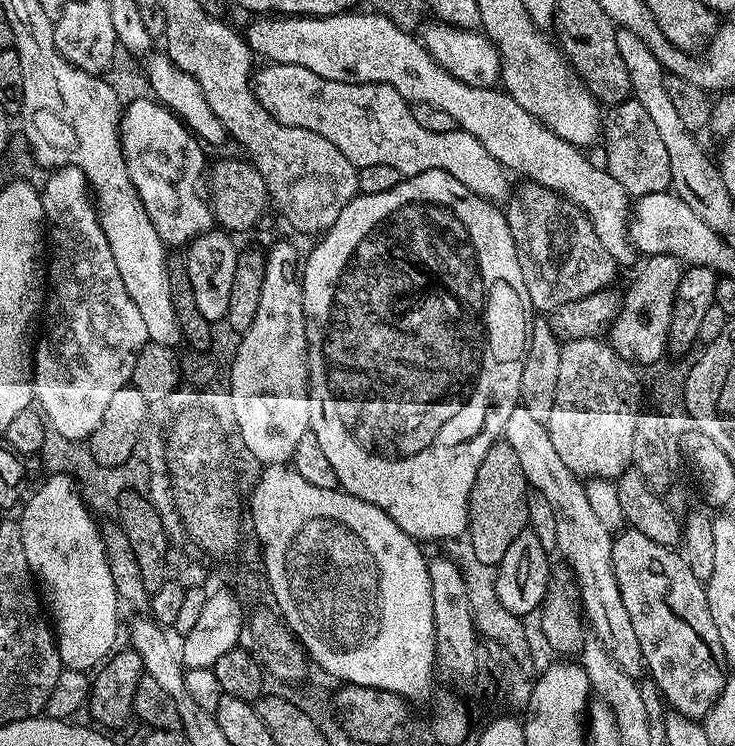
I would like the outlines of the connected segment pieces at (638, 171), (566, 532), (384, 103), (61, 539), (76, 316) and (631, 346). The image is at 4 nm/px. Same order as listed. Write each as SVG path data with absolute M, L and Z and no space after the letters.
M635 98L623 100L621 104L613 104L607 109L602 120L602 145L604 144L604 156L608 159L606 170L628 191L629 197L639 198L646 194L658 194L671 189L672 178L670 176L670 154L666 152L666 145L662 142L662 134L658 134L658 126L646 114L646 109Z
M522 406L517 407L515 416L512 416L511 422L508 423L504 438L518 455L518 462L523 467L529 487L545 495L545 499L549 500L554 509L554 519L557 521L557 553L567 560L565 563L577 583L578 600L582 605L583 615L591 631L592 628L596 631L593 632L595 639L602 642L610 658L617 660L624 672L639 673L644 655L638 646L638 634L634 634L634 622L630 622L630 613L626 611L626 602L622 602L622 590L618 590L617 575L613 570L614 538L590 507L584 490L585 483L573 475L566 462L560 459L554 442L550 440L547 425L543 421L532 419Z
M271 62L263 65L265 68L255 73L254 91L260 104L277 120L290 126L299 128L309 128L314 130L314 134L322 134L350 162L356 165L357 169L366 166L394 166L394 170L400 172L401 177L417 176L426 170L442 170L458 182L462 182L476 193L493 202L507 201L510 196L508 188L509 173L496 159L474 138L469 132L431 132L425 130L423 126L418 126L418 121L414 119L412 104L394 90L394 86L389 84L353 84L347 80L327 80L326 78L306 70L306 66L294 66L293 64L273 64Z
M52 474L49 480L23 505L24 513L18 516L22 534L22 550L26 550L26 562L33 577L38 581L43 603L50 613L51 623L56 633L56 645L60 651L60 663L64 668L88 672L108 659L117 647L116 627L120 624L120 612L116 609L118 597L107 562L101 536L101 525L96 525L97 517L90 511L84 497L78 491L78 484L71 475Z
M57 168L49 176L52 177L40 188L42 210L46 221L46 244L50 249L50 255L46 260L44 333L41 334L40 341L35 341L34 344L34 373L32 376L34 400L45 421L50 425L51 431L62 434L65 438L84 442L94 434L94 430L98 430L98 422L102 422L102 414L106 414L106 405L110 402L110 398L114 398L114 393L129 387L134 374L134 362L145 344L149 343L149 338L144 332L142 314L138 314L138 306L134 306L130 294L126 294L126 286L122 286L122 274L118 274L118 265L114 262L114 253L110 250L110 242L106 240L106 234L100 225L100 214L96 210L94 197L88 187L88 179L84 177L82 170L77 168Z
M650 256L643 262L628 293L623 293L620 313L610 329L610 343L622 359L636 366L651 366L661 363L665 359L664 351L670 348L672 307L680 285L682 264L674 256Z

